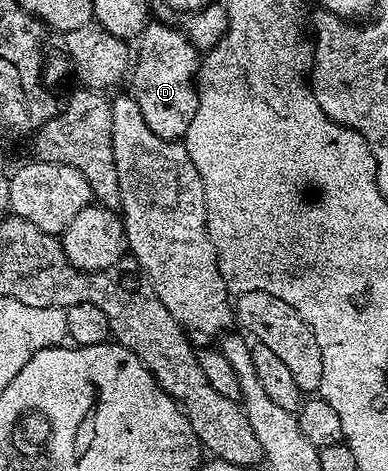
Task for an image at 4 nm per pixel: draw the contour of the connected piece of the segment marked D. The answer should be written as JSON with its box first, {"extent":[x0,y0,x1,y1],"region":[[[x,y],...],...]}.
{"extent":[130,20,201,142],"region":[[[159,20],[149,21],[144,33],[138,39],[140,51],[135,51],[134,65],[130,70],[132,90],[130,96],[138,104],[142,112],[142,120],[146,120],[150,132],[167,142],[183,139],[190,128],[190,120],[194,120],[194,112],[198,112],[198,79],[200,76],[201,51],[190,44],[190,40],[175,26],[168,26]]]}

